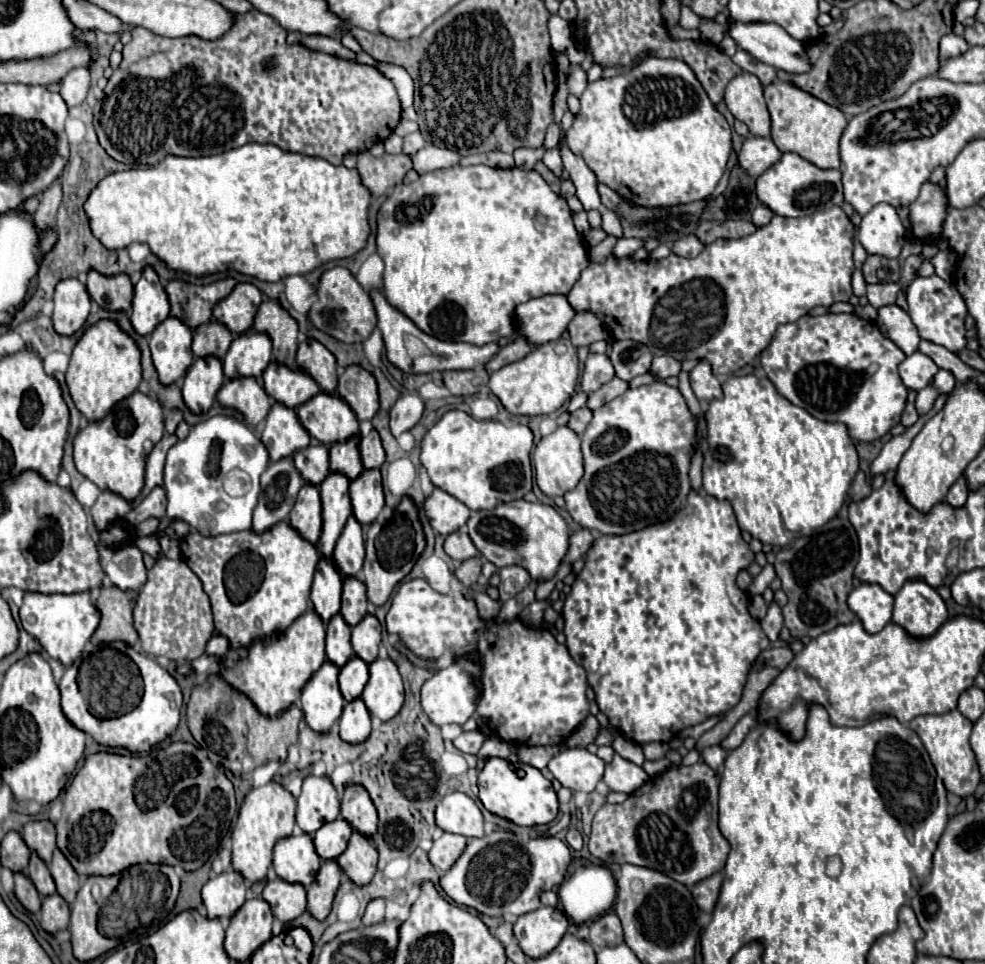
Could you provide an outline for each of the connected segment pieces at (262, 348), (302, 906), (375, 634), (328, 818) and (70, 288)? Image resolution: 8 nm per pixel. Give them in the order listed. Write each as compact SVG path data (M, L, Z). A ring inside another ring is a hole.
M250 331L250 333L238 335L232 341L222 361L224 377L228 381L240 379L240 377L258 379L270 363L270 349L272 349L272 343L266 333Z
M282 879L268 881L262 891L262 899L270 905L272 915L282 923L290 923L306 911L306 889Z
M368 615L352 629L352 649L354 649L354 655L368 665L378 659L380 623L376 617Z
M308 775L302 783L302 793L298 797L296 807L298 827L304 833L314 835L324 823L332 823L338 817L340 817L340 801L330 779Z
M64 279L56 285L54 293L54 329L56 333L70 337L80 331L90 313L90 297L86 287L78 279Z

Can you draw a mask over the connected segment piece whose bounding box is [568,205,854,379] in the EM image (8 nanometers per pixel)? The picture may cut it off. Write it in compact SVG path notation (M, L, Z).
M838 205L798 219L774 215L770 225L756 229L752 235L742 239L718 239L692 259L674 253L666 259L650 257L644 261L632 255L622 259L608 255L604 263L590 263L582 271L580 281L568 293L568 303L576 313L594 313L606 323L614 339L634 339L648 345L654 357L670 355L680 363L704 359L712 365L712 373L722 379L752 363L770 343L778 325L794 323L814 307L830 307L850 299L850 275L854 271L852 237L854 227Z

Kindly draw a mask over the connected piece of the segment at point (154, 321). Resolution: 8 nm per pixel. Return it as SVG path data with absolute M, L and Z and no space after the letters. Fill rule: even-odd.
M146 267L134 287L134 301L130 313L134 331L142 337L152 335L152 331L168 317L168 311L170 305L166 301L166 291L162 283L152 271L152 267Z

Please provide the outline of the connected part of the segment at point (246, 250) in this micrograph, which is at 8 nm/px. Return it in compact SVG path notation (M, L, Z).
M246 143L242 147L236 147L232 151L224 151L220 155L212 157L176 157L168 155L166 159L160 161L160 165L152 165L148 169L128 169L120 173L112 173L104 177L88 195L84 203L84 213L88 217L92 235L106 247L106 249L126 249L132 243L146 243L150 245L150 251L172 271L176 273L188 273L194 277L206 277L214 273L224 273L224 271L238 271L242 275L256 277L260 281L280 281L290 275L306 275L312 269L332 261L332 259L342 259L350 257L356 251L360 251L366 245L370 225L368 225L368 203L370 203L370 191L358 181L358 171L356 169L346 169L344 165L330 165L328 161L308 157L308 155L298 155L298 153L286 153L278 149L276 145L260 145L260 143Z

